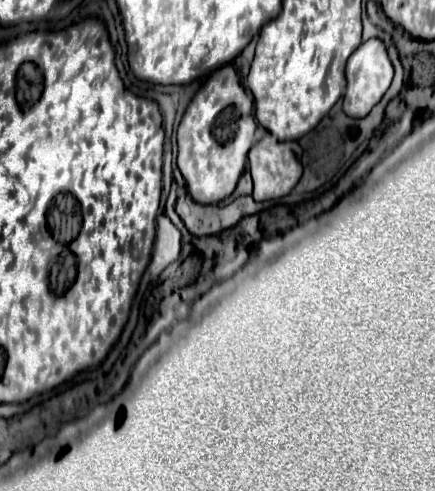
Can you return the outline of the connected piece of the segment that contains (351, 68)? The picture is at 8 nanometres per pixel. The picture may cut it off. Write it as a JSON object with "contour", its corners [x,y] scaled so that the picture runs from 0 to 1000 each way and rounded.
{"contour":[[[855,77],[846,86],[832,86],[828,98],[805,114],[800,134],[795,134],[795,191],[791,191],[791,228],[805,240],[837,240],[846,236],[846,228],[878,204],[883,187],[897,179],[906,155],[906,138],[901,126],[887,110],[887,98],[878,90],[878,81]]]}

